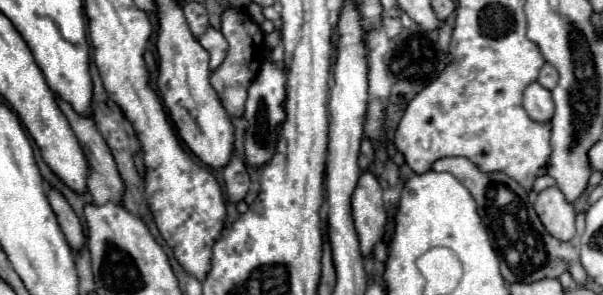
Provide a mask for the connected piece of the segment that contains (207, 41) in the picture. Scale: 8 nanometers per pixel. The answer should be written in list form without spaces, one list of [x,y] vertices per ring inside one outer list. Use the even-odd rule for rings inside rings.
[[[206,28],[206,32],[202,36],[198,36],[198,42],[208,50],[210,54],[210,68],[214,70],[216,66],[220,66],[220,62],[224,60],[226,56],[226,50],[228,50],[228,42],[226,38],[222,36],[220,30],[216,28]]]

